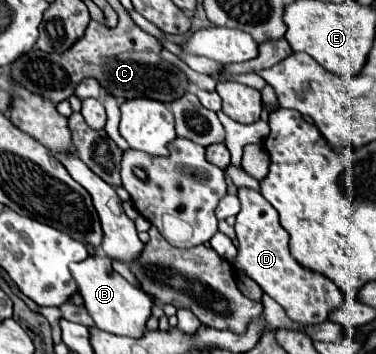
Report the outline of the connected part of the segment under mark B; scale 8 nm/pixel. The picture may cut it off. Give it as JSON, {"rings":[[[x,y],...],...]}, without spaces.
{"rings":[[[104,255],[88,257],[80,263],[70,265],[72,277],[78,283],[80,295],[84,297],[84,307],[88,309],[90,317],[94,319],[96,327],[100,331],[112,333],[112,335],[124,335],[124,337],[140,337],[146,333],[146,321],[152,315],[152,301],[146,293],[136,289],[132,283],[128,283],[122,275],[118,275],[110,259]]]}

